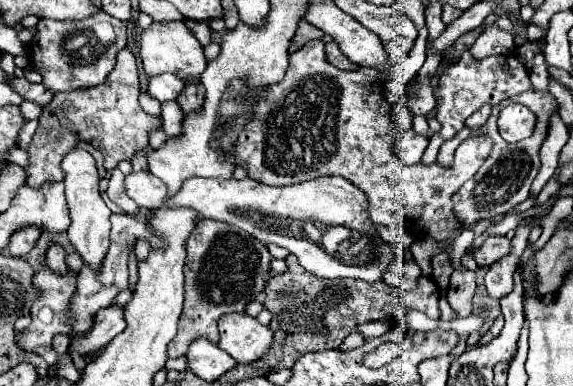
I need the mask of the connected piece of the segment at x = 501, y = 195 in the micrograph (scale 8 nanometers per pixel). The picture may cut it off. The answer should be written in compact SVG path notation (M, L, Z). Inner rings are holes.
M529 90L529 92L523 92L521 96L503 100L501 104L497 104L497 108L493 108L493 112L491 112L491 116L489 116L489 120L485 124L487 130L485 130L485 126L479 130L479 132L489 132L489 136L493 140L491 156L485 160L485 164L479 168L479 172L457 190L457 196L453 196L453 204L455 204L453 210L457 212L457 218L463 224L493 218L497 214L505 214L507 210L513 210L517 204L527 200L531 182L535 180L535 176L539 172L539 164L541 164L539 162L539 148L541 148L541 144L543 144L543 140L547 136L547 118L549 118L553 108L557 108L557 102L551 96L545 96L545 94L535 92L535 90ZM515 102L525 104L535 114L537 124L535 124L535 130L533 130L533 134L529 138L525 138L521 142L515 142L515 144L509 144L499 136L497 118L499 118L499 112L505 106L515 104Z

